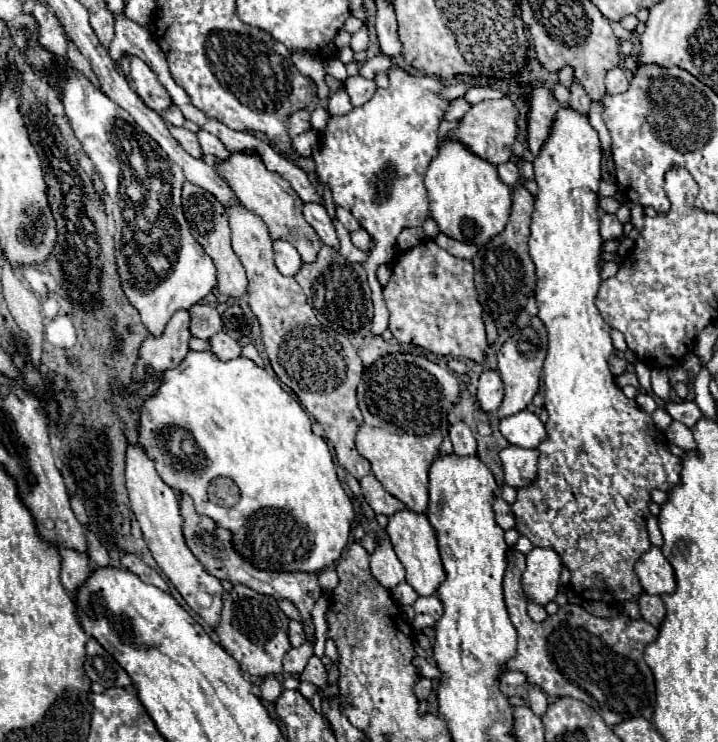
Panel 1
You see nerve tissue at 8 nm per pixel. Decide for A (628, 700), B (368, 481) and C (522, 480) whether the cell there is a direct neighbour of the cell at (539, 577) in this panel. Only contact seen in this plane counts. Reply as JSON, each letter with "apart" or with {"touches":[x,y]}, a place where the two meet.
{"A":{"touches":[521,579]},"B":"apart","C":"apart"}

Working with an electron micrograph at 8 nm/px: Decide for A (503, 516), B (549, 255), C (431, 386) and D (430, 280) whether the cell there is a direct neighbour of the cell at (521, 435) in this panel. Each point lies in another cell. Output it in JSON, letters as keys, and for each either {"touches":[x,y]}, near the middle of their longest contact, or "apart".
{"A":"apart","B":{"touches":[547,436]},"C":"apart","D":"apart"}

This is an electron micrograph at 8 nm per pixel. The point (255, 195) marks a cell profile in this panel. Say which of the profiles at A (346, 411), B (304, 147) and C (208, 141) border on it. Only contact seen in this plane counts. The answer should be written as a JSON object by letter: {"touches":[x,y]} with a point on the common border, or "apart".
{"A":{"touches":[258,216]},"B":"apart","C":{"touches":[223,159]}}

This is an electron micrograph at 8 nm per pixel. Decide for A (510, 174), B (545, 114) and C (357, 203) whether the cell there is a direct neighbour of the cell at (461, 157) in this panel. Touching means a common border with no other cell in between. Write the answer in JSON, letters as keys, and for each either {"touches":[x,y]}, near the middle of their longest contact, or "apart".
{"A":{"touches":[501,179]},"B":"apart","C":{"touches":[424,177]}}

